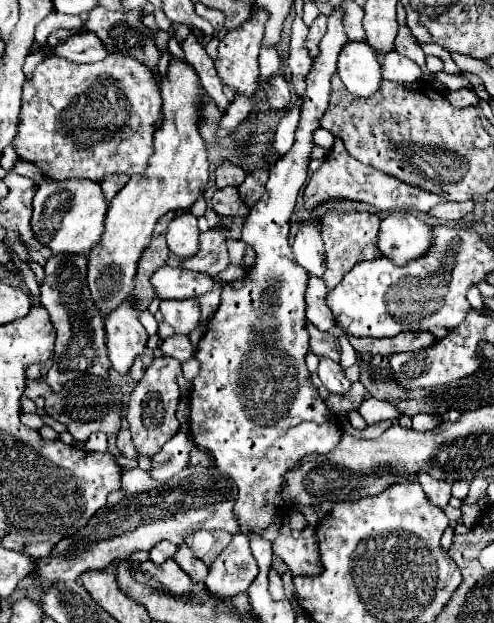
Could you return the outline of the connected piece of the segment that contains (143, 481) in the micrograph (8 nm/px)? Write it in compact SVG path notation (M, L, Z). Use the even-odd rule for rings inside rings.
M189 465L179 475L175 475L169 481L163 481L163 483L153 481L147 471L131 469L131 471L123 473L121 489L109 493L107 505L101 507L81 531L77 531L71 537L61 539L53 547L49 557L37 559L37 569L31 573L31 577L35 581L39 581L41 587L51 587L57 581L79 579L87 571L103 571L103 569L107 569L107 565L111 565L111 561L127 559L133 551L139 551L139 549L149 551L161 539L169 539L175 545L181 545L183 539L189 533L199 531L199 529L207 529L207 531L223 529L227 533L237 533L239 531L237 519L233 515L227 515L227 509L231 511L235 499L237 499L237 487L233 485L233 481L227 475L223 475L215 467L193 467L193 465Z

